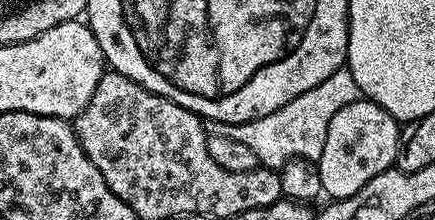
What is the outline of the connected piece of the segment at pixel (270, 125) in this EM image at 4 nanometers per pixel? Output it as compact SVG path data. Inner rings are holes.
M341 68L338 72L334 72L334 76L322 80L322 84L310 88L310 92L294 96L290 104L282 104L278 112L270 112L270 116L262 116L258 120L233 126L225 122L213 122L210 130L218 136L230 136L242 144L247 144L263 169L279 172L287 162L295 158L319 160L322 148L326 144L326 132L330 129L330 120L334 120L334 116L340 109L346 108L346 104L354 104L361 101L361 98L358 84L354 84L354 76L347 68Z

